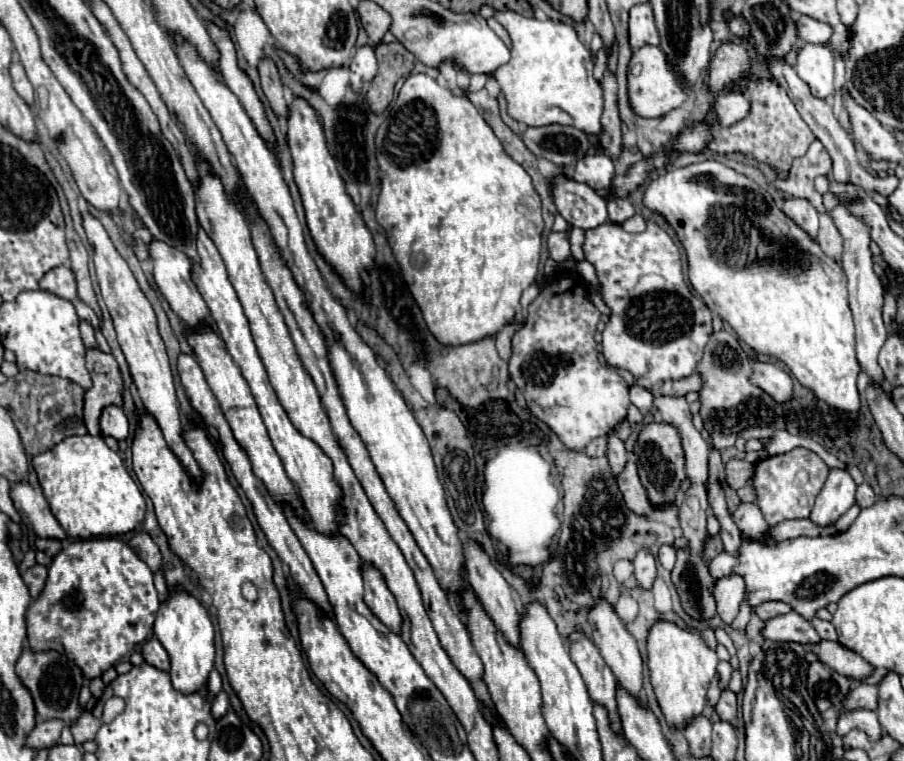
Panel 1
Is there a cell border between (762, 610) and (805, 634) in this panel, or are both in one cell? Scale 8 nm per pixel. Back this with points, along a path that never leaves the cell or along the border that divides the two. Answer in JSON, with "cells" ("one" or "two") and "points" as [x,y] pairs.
{"cells":"two","points":[[766,622],[769,619],[773,619],[773,617],[779,617],[779,615],[786,615],[787,613],[790,613],[792,610]]}

